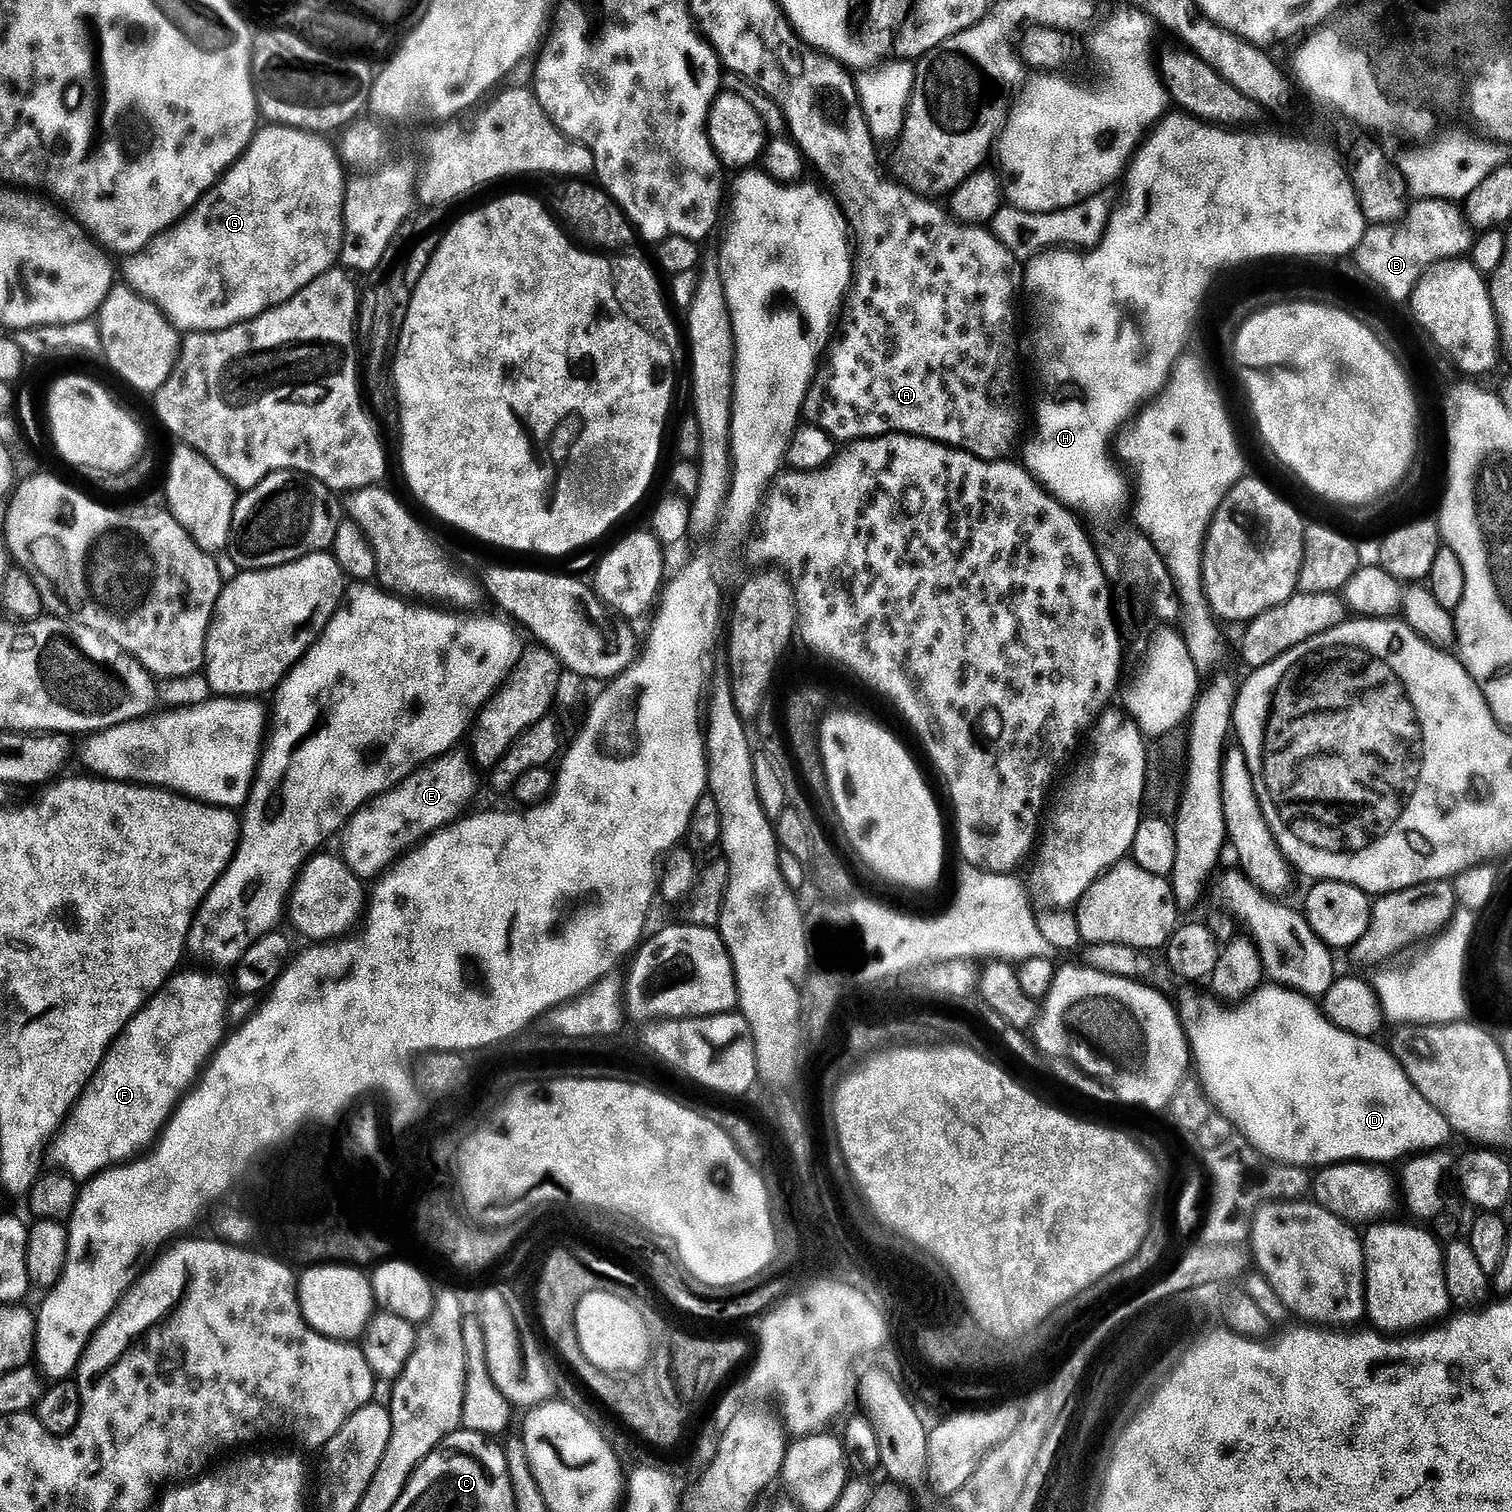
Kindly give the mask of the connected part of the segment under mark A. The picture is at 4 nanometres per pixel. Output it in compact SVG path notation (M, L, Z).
M897 183L896 200L876 200L876 204L868 204L868 208L860 212L860 216L864 216L864 232L855 237L864 236L864 252L868 252L868 256L864 256L864 276L854 276L848 290L844 312L846 316L842 318L844 337L835 341L836 349L835 344L831 349L828 393L820 408L819 427L837 442L857 442L893 434L921 436L924 440L935 440L937 444L959 448L979 460L1003 461L1011 457L1008 455L1015 450L1020 440L1020 431L1024 428L1024 396L1020 393L1020 328L1016 325L1018 260L992 230L984 226L962 224L947 207L939 208L932 201L935 199L925 198L908 186L900 192L904 186L903 183Z

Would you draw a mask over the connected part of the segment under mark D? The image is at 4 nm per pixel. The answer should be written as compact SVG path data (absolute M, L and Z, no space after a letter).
M1261 986L1249 997L1248 1001L1241 1003L1237 1008L1240 1009L1236 1013L1220 1012L1216 1005L1210 1005L1192 1025L1190 1023L1187 1025L1186 1035L1190 1041L1190 1052L1195 1061L1202 1059L1203 1056L1225 1056L1228 1060L1236 1060L1236 1072L1215 1072L1212 1069L1204 1068L1198 1072L1198 1080L1201 1085L1208 1080L1208 1083L1203 1085L1203 1089L1209 1094L1215 1107L1217 1109L1220 1107L1221 1114L1230 1123L1240 1127L1239 1135L1247 1143L1257 1150L1272 1148L1268 1152L1269 1158L1267 1156L1269 1161L1279 1162L1281 1165L1299 1166L1309 1166L1308 1164L1331 1164L1332 1166L1337 1162L1349 1161L1384 1162L1382 1160L1396 1160L1399 1156L1408 1158L1413 1154L1427 1154L1445 1147L1444 1143L1447 1142L1448 1136L1450 1137L1446 1118L1438 1114L1438 1110L1434 1110L1430 1102L1426 1102L1426 1098L1422 1098L1420 1091L1412 1085L1411 1078L1404 1073L1402 1066L1385 1045L1383 1048L1382 1045L1375 1044L1377 1042L1375 1039L1364 1039L1337 1028L1311 999L1291 989Z

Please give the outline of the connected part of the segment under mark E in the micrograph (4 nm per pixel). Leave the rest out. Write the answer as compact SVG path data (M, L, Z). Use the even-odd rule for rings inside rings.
M449 754L425 764L409 780L391 792L376 797L344 826L342 858L361 881L372 882L388 871L402 854L417 847L425 838L461 819L476 796L474 764L467 755Z

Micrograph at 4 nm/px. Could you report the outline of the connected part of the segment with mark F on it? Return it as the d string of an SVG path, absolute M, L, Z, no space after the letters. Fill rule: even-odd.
M185 970L177 971L176 975L173 976L172 979L145 1004L142 1011L130 1021L128 1027L124 1030L123 1036L113 1045L112 1051L105 1059L104 1067L98 1074L99 1078L85 1091L84 1095L80 1097L80 1103L77 1104L74 1109L74 1117L71 1119L70 1125L59 1137L58 1145L60 1144L60 1160L64 1163L61 1164L63 1171L75 1178L77 1182L87 1182L91 1180L93 1176L99 1176L101 1172L107 1172L109 1168L114 1168L131 1161L133 1158L139 1157L145 1150L151 1149L153 1145L157 1143L158 1137L163 1133L164 1129L167 1128L168 1121L171 1120L172 1113L176 1111L180 1101L184 1099L189 1089L197 1083L198 1077L203 1073L206 1065L211 1061L212 1057L216 1055L220 1045L224 1043L226 1039L224 1019L228 1016L229 981L227 984L216 972L184 971Z

